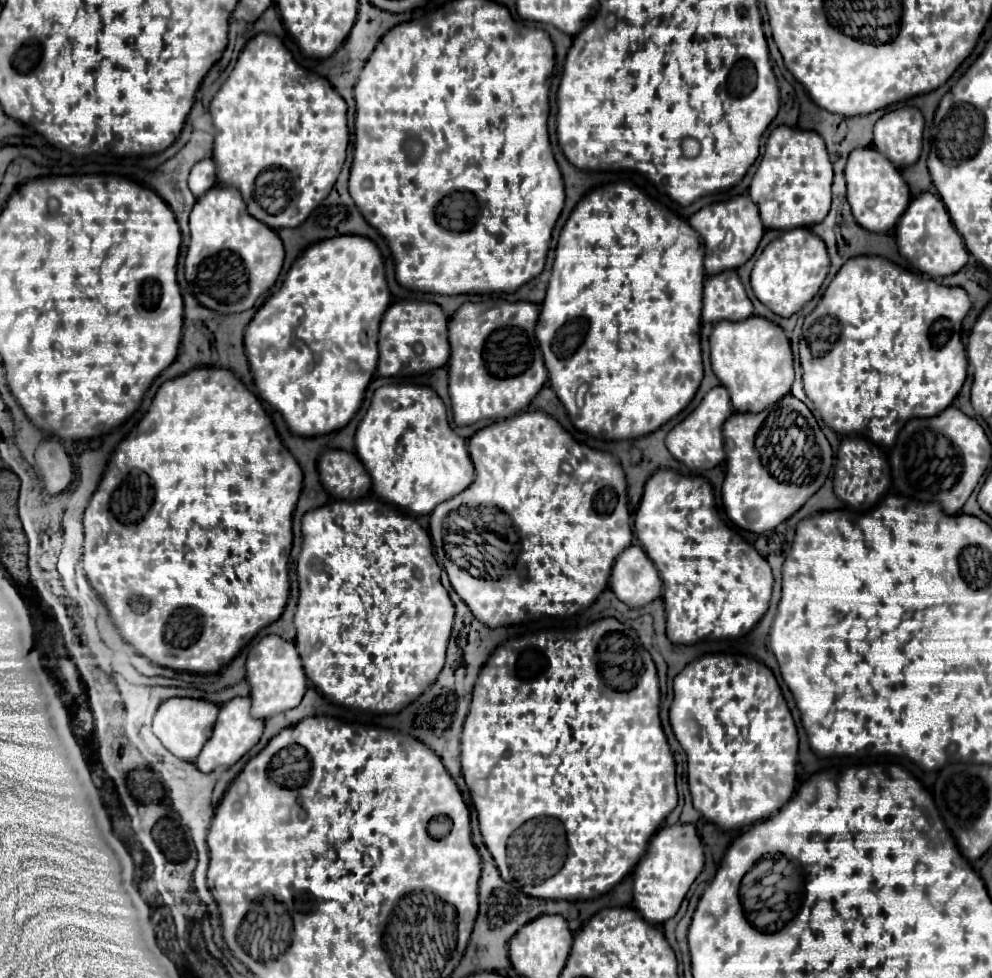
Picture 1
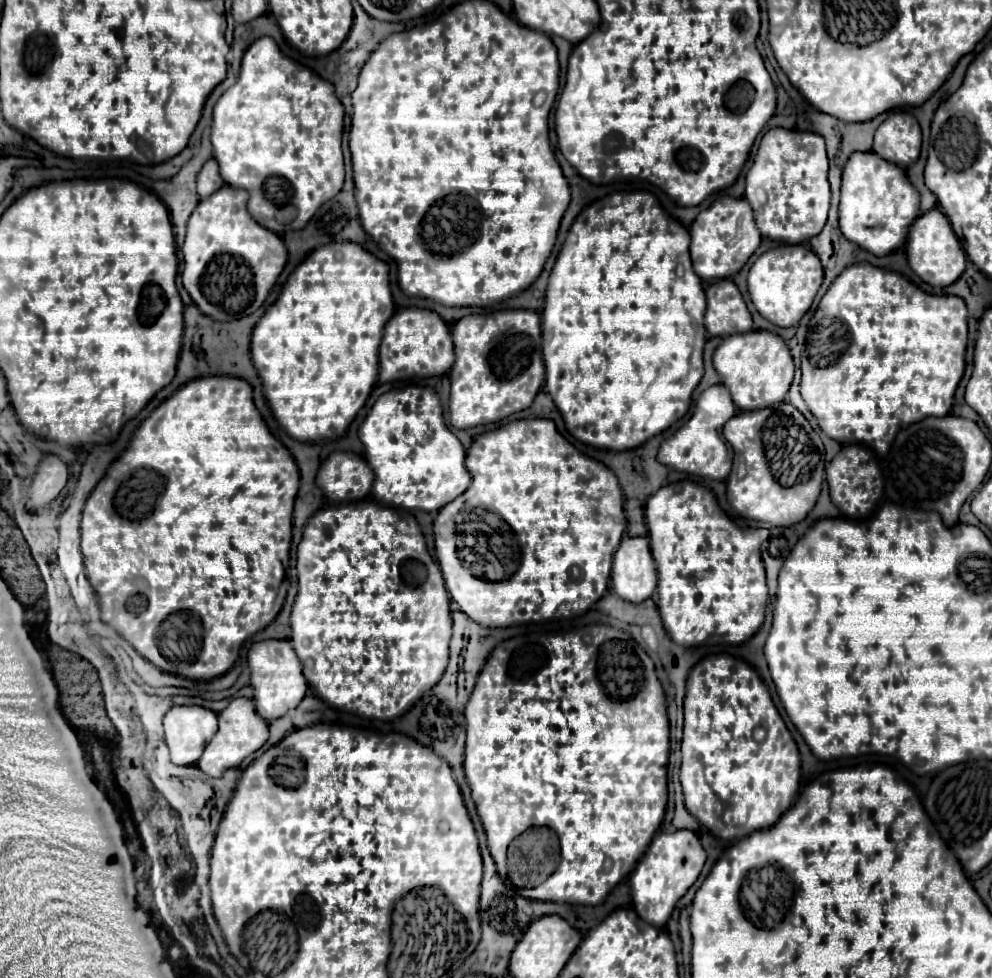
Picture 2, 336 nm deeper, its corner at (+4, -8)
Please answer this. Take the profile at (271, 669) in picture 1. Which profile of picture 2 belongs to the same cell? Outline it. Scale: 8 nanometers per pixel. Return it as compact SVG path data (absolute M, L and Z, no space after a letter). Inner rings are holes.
M262 640L252 644L248 652L248 666L250 666L250 684L254 688L254 704L256 712L264 720L276 720L294 710L302 698L306 696L308 684L302 674L302 664L292 650L288 640Z

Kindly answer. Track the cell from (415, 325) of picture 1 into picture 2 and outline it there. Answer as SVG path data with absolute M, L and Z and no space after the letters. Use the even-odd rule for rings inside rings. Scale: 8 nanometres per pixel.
M404 308L388 320L380 344L378 382L390 382L404 374L442 376L452 368L452 364L454 364L452 336L446 322L436 312L424 308Z

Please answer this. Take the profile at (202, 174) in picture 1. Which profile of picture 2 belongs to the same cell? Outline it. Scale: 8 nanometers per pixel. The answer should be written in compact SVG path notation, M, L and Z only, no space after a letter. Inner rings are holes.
M210 158L198 174L198 194L200 194L200 198L208 198L212 192L220 190L222 186L224 186L224 180L220 178L218 162L214 158Z

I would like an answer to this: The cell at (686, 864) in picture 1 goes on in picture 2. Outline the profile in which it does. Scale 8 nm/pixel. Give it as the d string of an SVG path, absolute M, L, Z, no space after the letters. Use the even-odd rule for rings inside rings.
M692 830L660 832L654 836L644 858L638 862L630 876L630 887L634 908L648 924L662 928L666 926L676 902L686 894L686 890L696 882L702 866L706 862L706 852Z

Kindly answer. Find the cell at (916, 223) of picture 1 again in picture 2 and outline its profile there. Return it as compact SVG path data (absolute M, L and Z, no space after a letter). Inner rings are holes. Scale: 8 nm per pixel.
M930 210L926 214L922 214L910 228L910 234L908 234L908 264L910 268L930 286L950 286L954 284L960 274L966 270L966 252L962 250L948 218L938 210Z

